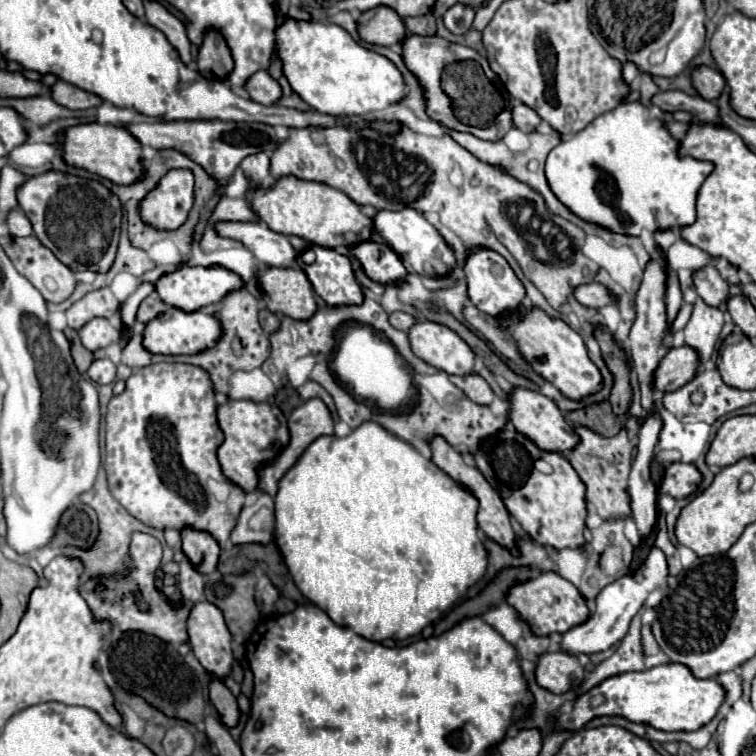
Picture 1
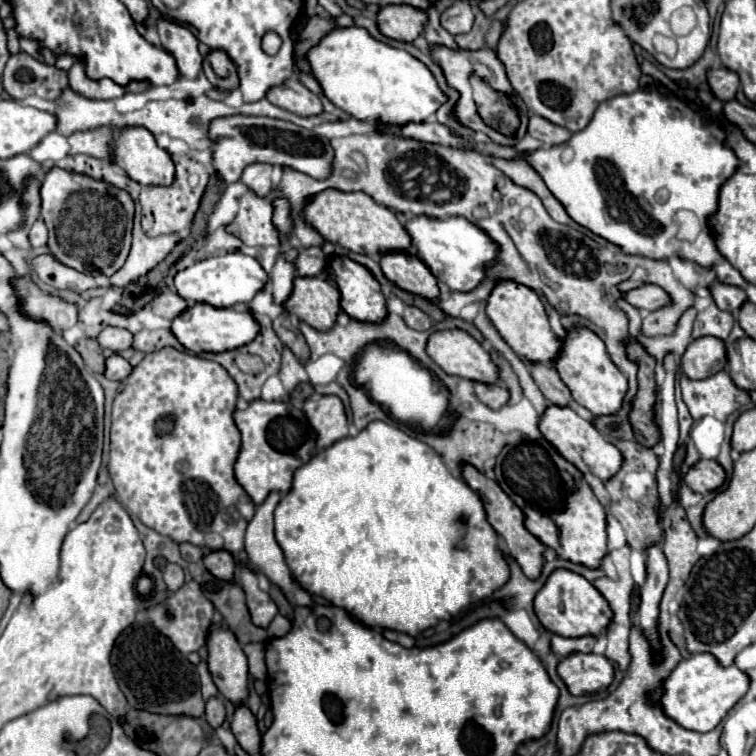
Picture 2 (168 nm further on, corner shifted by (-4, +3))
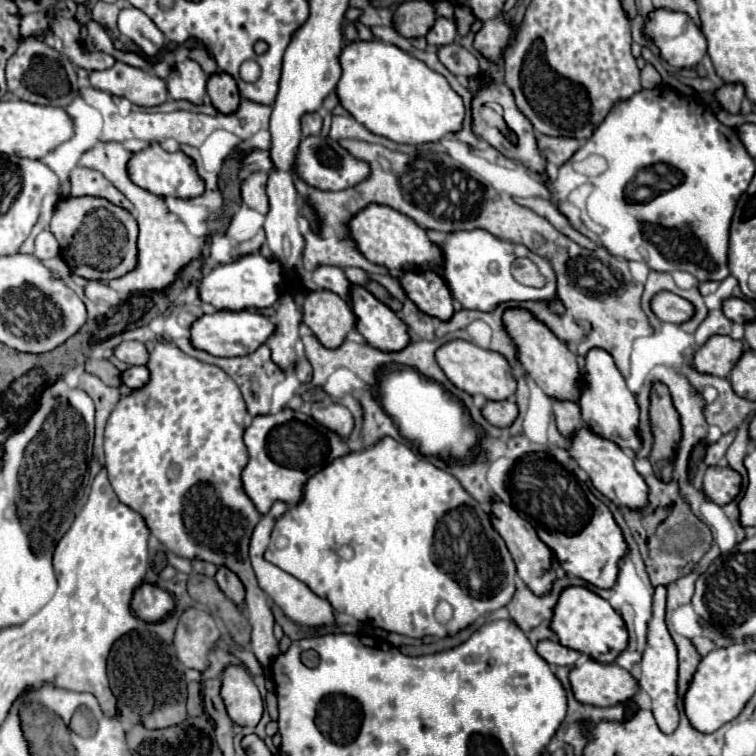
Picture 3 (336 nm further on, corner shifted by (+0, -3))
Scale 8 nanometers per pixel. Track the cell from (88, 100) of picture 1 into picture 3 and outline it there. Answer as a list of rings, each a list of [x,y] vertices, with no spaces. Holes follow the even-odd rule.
[[[117,62],[107,70],[91,70],[89,84],[95,90],[123,96],[137,106],[157,106],[167,100],[165,80],[125,62]]]

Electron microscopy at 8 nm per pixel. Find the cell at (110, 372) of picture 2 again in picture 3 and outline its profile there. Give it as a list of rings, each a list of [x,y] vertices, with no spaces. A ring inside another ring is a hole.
[[[129,366],[125,372],[121,372],[121,382],[131,390],[145,386],[147,380],[149,380],[149,370],[145,366]]]

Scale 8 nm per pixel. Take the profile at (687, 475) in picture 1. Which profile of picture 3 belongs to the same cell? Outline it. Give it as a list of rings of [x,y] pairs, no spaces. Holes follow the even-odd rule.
[[[709,466],[705,470],[701,490],[711,502],[723,506],[739,494],[739,486],[741,486],[741,476],[735,470],[721,468],[721,466]]]

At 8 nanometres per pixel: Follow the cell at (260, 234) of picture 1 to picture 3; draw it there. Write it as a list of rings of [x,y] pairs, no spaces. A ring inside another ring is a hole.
[[[317,266],[313,270],[313,282],[317,288],[323,290],[331,290],[335,294],[339,294],[345,302],[351,302],[349,298],[349,280],[345,278],[343,270],[337,266]]]

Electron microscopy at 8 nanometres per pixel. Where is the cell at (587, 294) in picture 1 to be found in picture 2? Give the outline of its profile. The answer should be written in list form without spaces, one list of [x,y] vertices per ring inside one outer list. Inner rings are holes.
[[[645,284],[645,286],[637,288],[637,290],[631,290],[631,292],[625,294],[625,298],[633,306],[637,306],[639,310],[649,310],[649,312],[659,310],[659,308],[671,304],[669,294],[663,288],[655,286],[655,284]]]

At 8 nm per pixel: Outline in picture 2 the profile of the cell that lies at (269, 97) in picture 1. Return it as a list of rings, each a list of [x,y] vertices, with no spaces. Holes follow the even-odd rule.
[[[289,78],[279,88],[273,88],[267,94],[267,100],[271,100],[271,104],[285,108],[303,118],[319,116],[323,112],[321,100],[311,90],[307,90],[297,78]]]

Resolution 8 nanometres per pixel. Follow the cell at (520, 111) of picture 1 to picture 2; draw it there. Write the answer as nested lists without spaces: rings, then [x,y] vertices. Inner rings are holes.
[[[541,116],[529,118],[529,136],[537,138],[543,146],[557,146],[571,138],[571,132],[567,128],[561,128],[557,124],[551,124],[549,120],[543,120]]]

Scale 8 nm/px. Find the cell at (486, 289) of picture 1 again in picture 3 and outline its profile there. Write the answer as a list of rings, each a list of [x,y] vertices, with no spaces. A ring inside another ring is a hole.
[[[507,308],[503,312],[503,328],[517,348],[517,360],[547,396],[557,398],[557,400],[577,400],[579,398],[581,374],[579,374],[575,354],[571,354],[567,346],[559,342],[559,338],[555,338],[555,334],[551,334],[551,330],[543,322],[539,322],[529,310]]]

